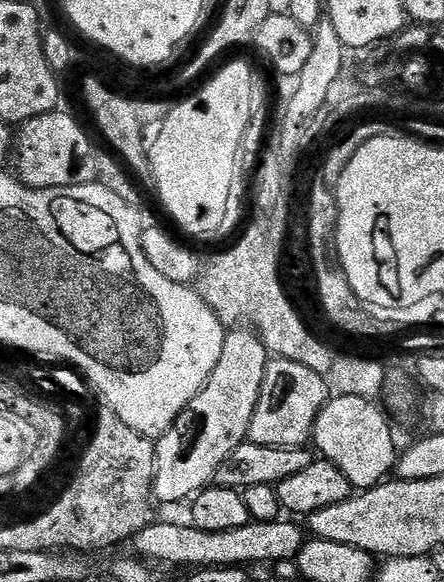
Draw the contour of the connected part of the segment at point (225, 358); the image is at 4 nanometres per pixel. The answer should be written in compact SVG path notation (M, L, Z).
M234 326L227 331L224 338L224 350L220 350L220 362L216 362L216 370L212 370L200 394L196 394L196 398L188 402L188 406L176 418L174 425L165 434L157 437L154 446L156 475L152 496L159 505L160 503L178 504L186 499L189 501L213 481L224 458L228 458L228 454L232 454L232 450L236 450L241 444L247 443L252 414L256 410L256 402L260 398L260 386L264 382L267 359L268 353L264 342L253 327Z

